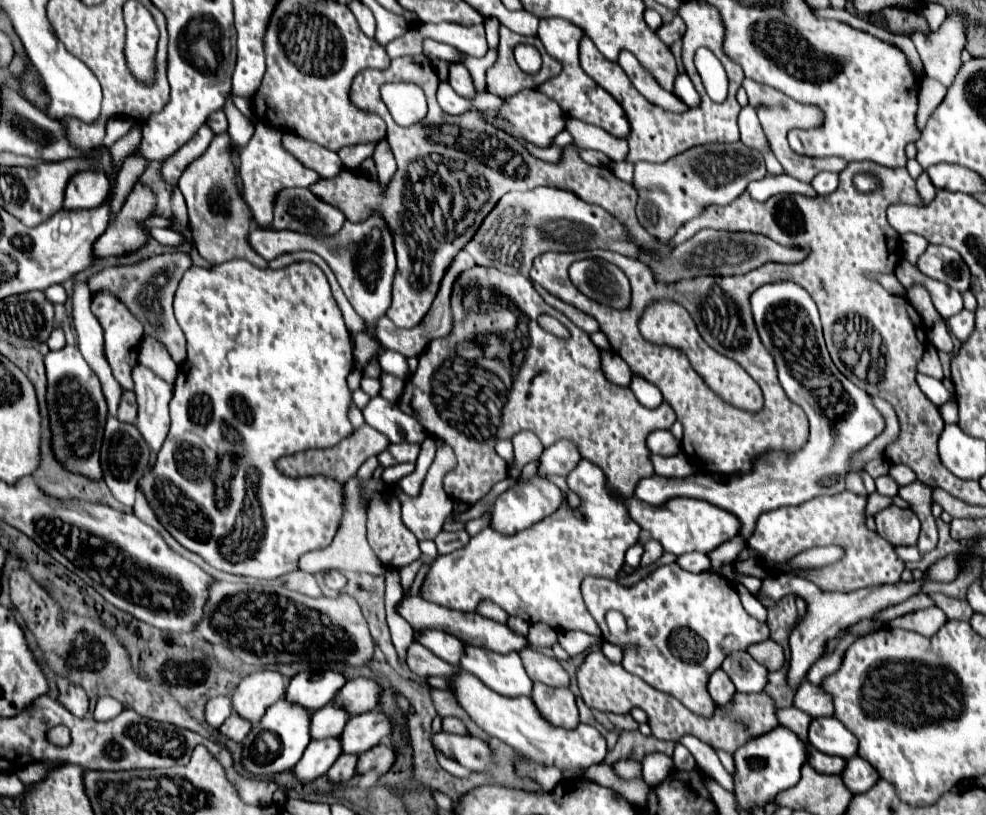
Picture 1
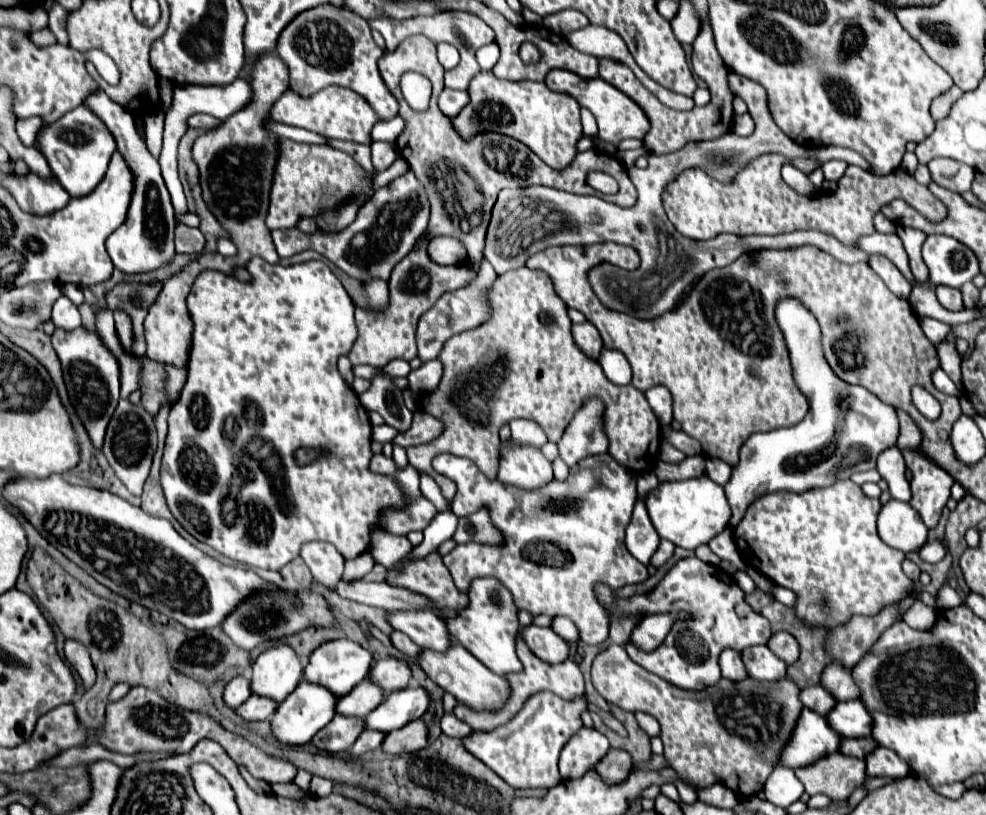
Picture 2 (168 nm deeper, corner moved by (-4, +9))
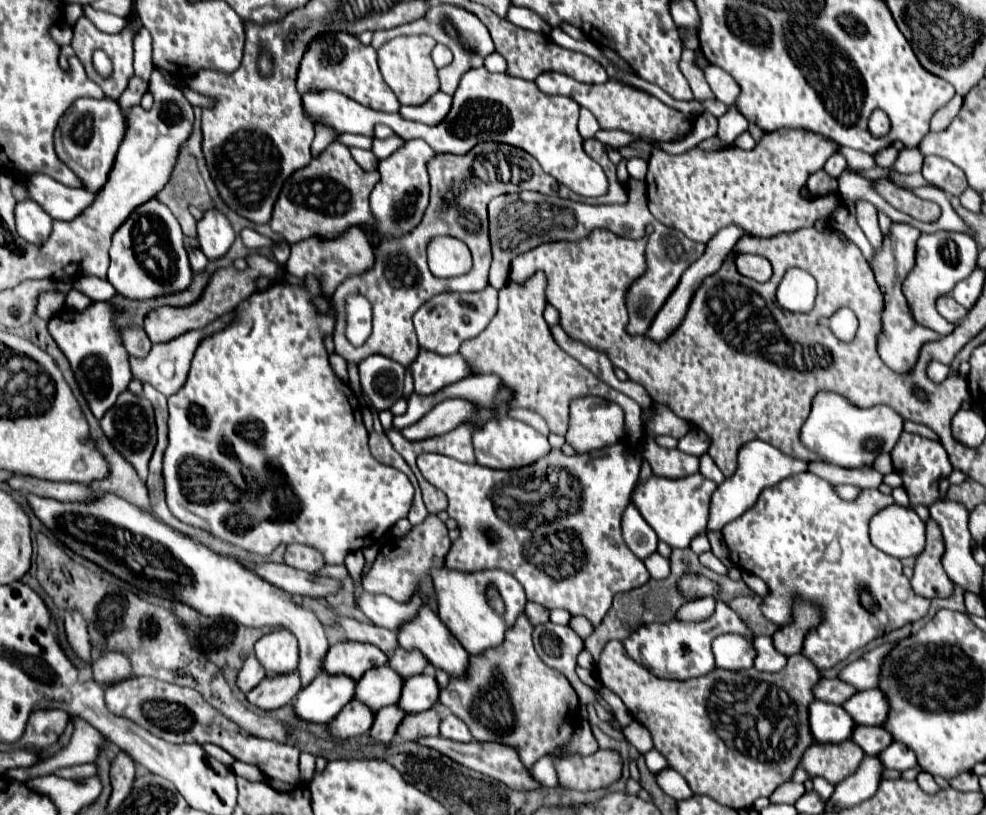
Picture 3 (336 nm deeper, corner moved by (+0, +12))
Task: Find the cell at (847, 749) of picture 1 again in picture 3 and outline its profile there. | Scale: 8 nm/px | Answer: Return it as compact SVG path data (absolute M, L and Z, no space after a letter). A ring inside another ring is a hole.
M879 688L857 692L843 704L843 708L853 716L857 724L863 726L883 726L889 714L887 696Z

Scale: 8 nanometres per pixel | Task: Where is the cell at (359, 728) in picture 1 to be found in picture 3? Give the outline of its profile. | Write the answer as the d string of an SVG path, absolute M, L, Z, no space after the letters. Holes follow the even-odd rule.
M419 674L405 680L399 706L407 712L423 712L431 708L439 698L439 684L433 674Z

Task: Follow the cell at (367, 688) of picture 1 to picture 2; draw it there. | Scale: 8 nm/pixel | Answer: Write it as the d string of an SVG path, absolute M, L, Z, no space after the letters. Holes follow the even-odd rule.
M381 659L371 667L369 679L375 681L375 685L379 685L387 695L397 691L397 689L405 689L411 681L411 669L403 659Z

